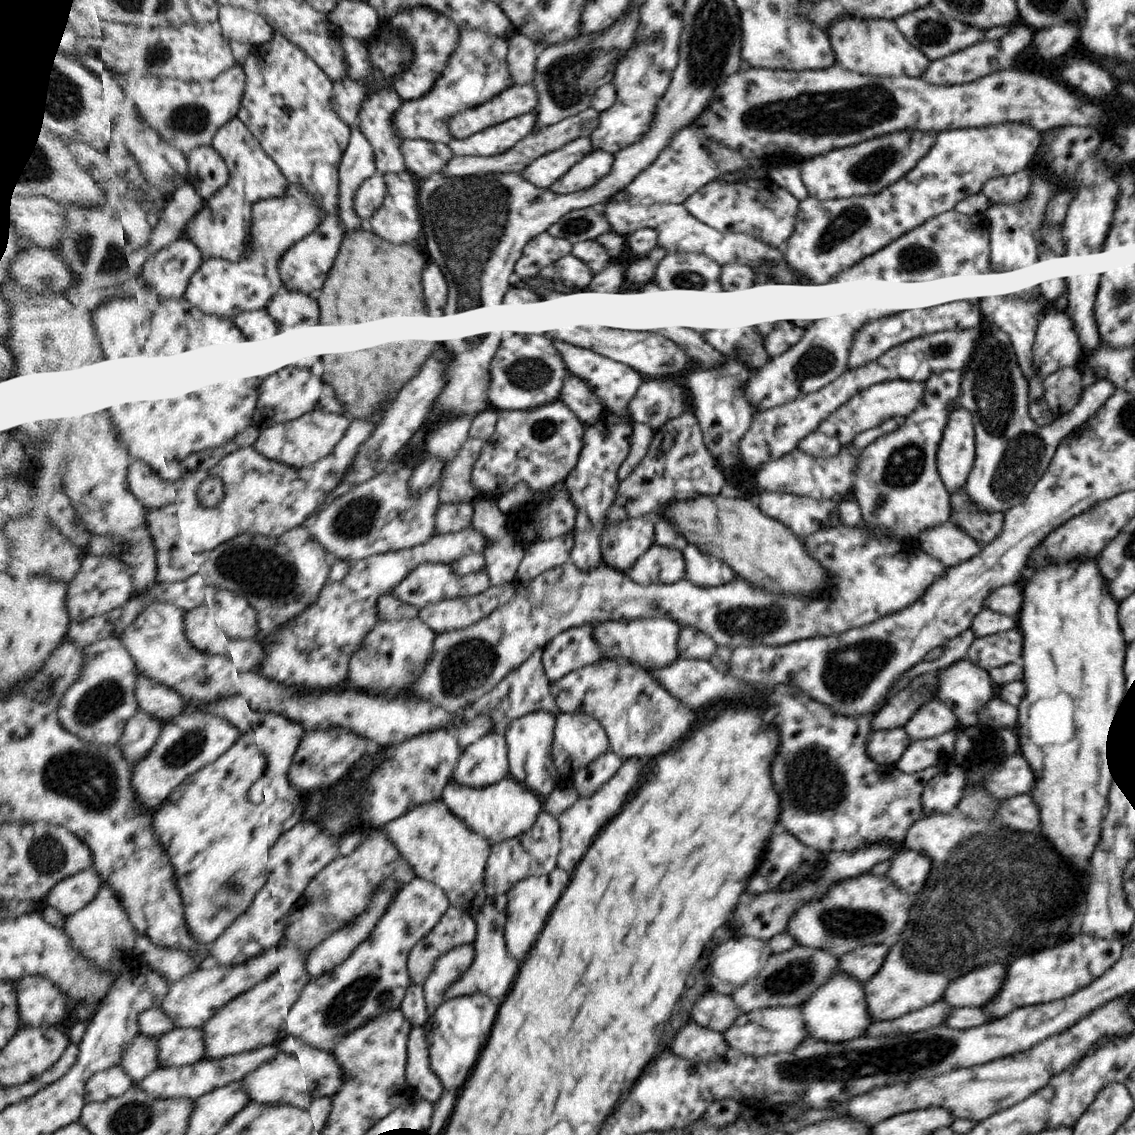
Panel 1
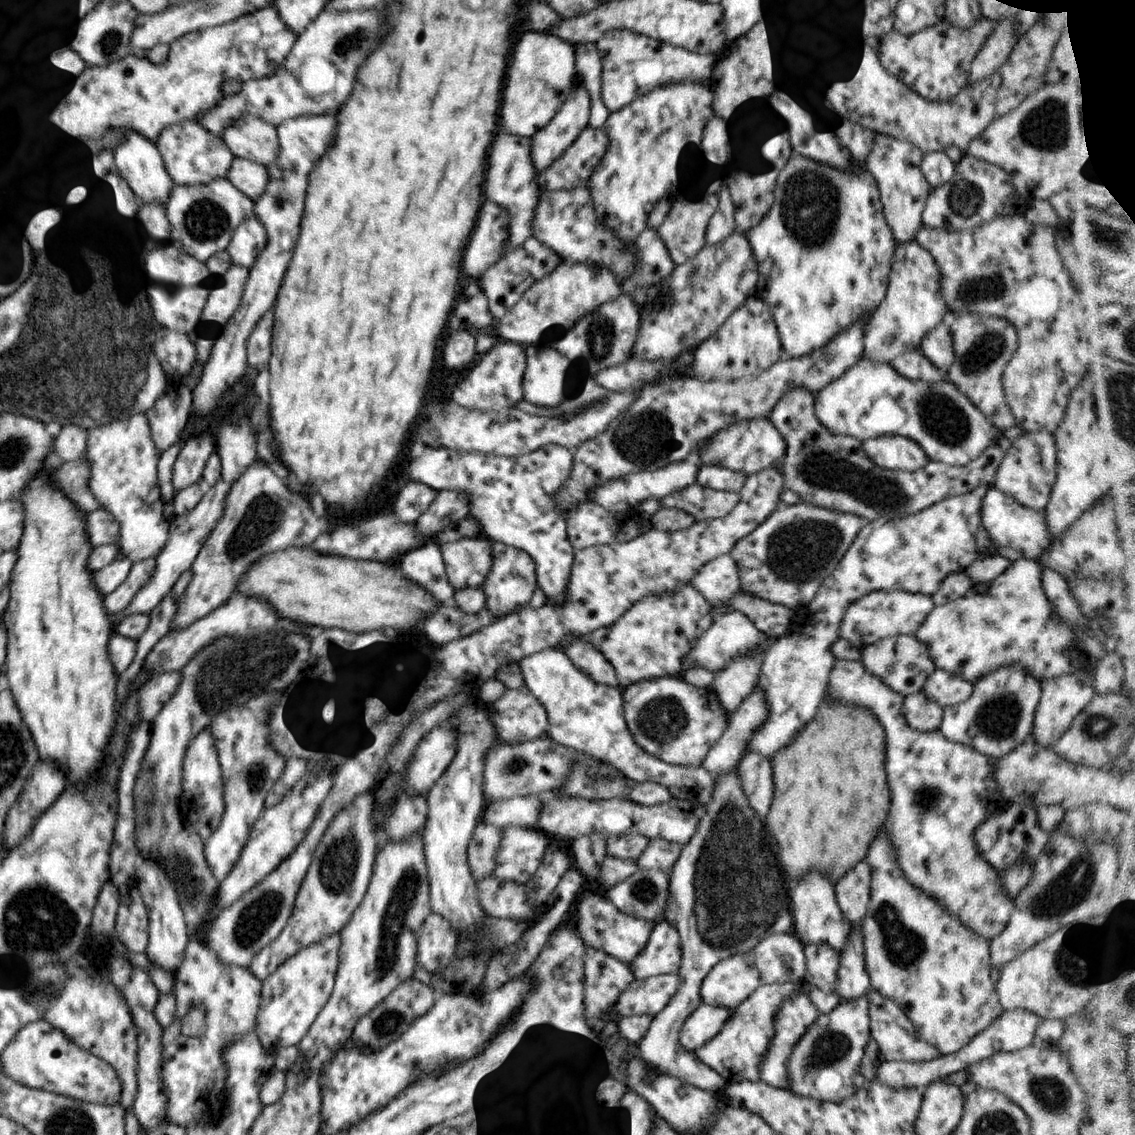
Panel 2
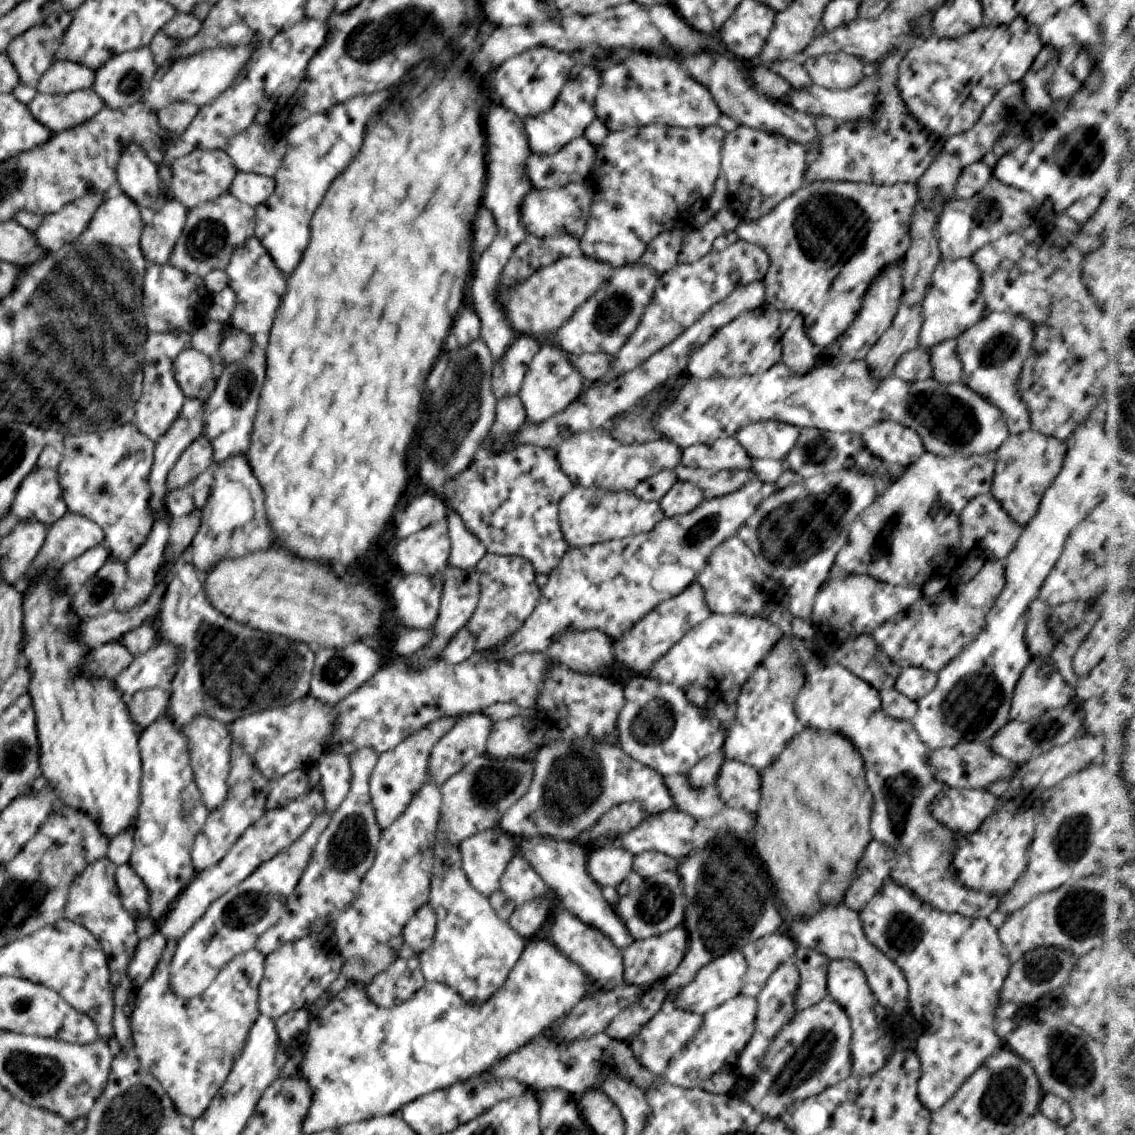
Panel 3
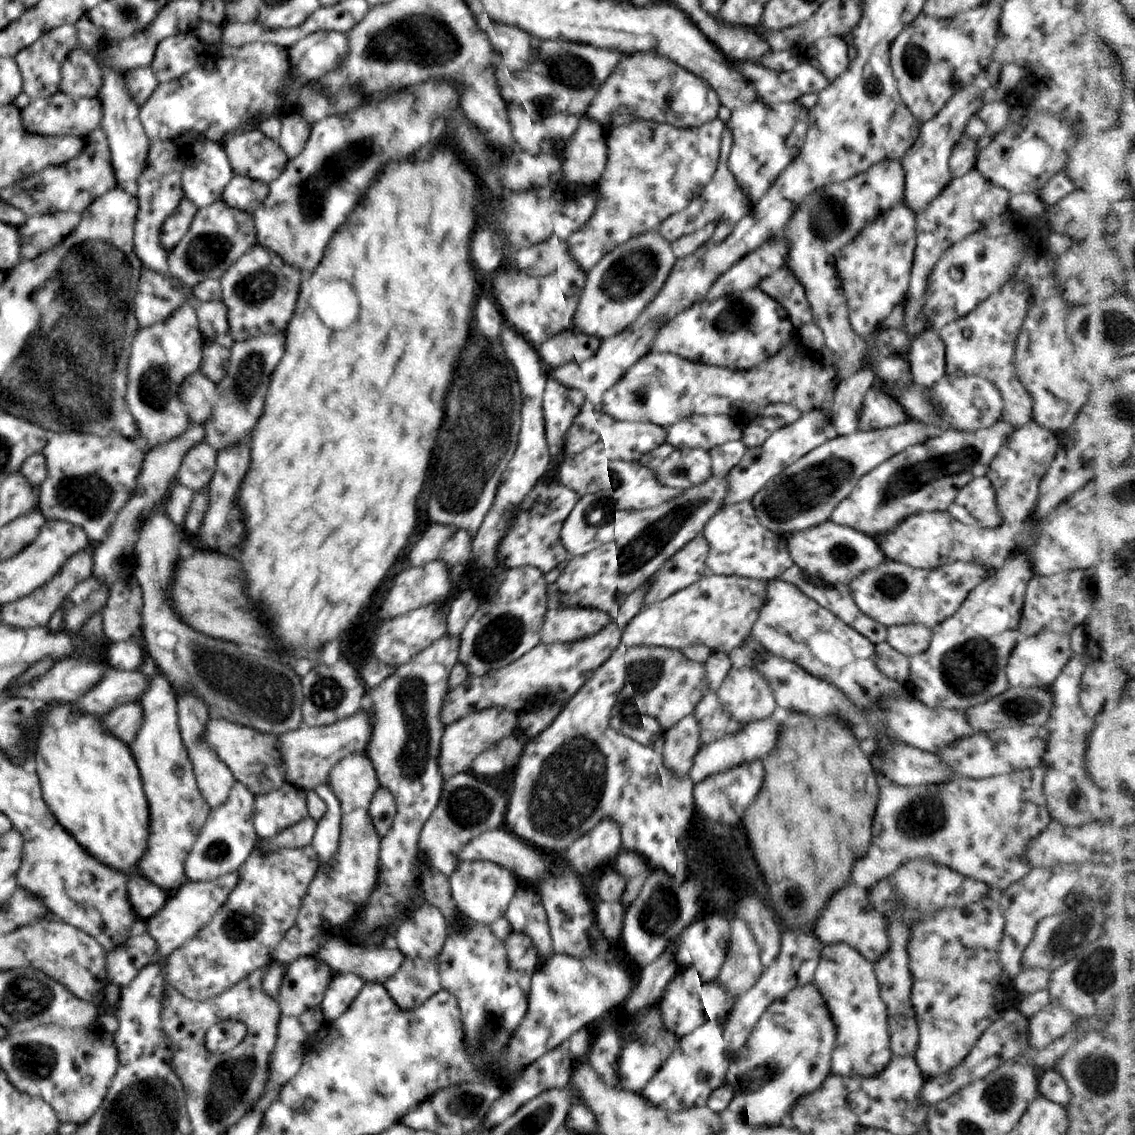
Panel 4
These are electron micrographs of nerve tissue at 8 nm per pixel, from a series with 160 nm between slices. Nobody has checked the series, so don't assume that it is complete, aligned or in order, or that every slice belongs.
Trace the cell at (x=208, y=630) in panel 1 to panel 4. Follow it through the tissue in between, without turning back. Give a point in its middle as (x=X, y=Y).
(x=879, y=411)

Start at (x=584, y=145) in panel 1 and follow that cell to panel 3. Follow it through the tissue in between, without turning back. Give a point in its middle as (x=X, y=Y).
(x=650, y=961)

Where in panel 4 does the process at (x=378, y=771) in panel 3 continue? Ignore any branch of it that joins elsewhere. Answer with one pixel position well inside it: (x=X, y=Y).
(x=382, y=808)

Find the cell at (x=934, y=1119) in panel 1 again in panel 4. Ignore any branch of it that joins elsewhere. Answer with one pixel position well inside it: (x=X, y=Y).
(x=61, y=115)

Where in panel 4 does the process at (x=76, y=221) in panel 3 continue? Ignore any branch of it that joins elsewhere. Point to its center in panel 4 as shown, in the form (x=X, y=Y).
(x=42, y=232)

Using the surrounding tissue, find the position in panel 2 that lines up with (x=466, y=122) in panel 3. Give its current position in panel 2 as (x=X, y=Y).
(x=454, y=128)

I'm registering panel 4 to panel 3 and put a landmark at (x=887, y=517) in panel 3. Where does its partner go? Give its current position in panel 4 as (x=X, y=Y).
(x=882, y=493)

